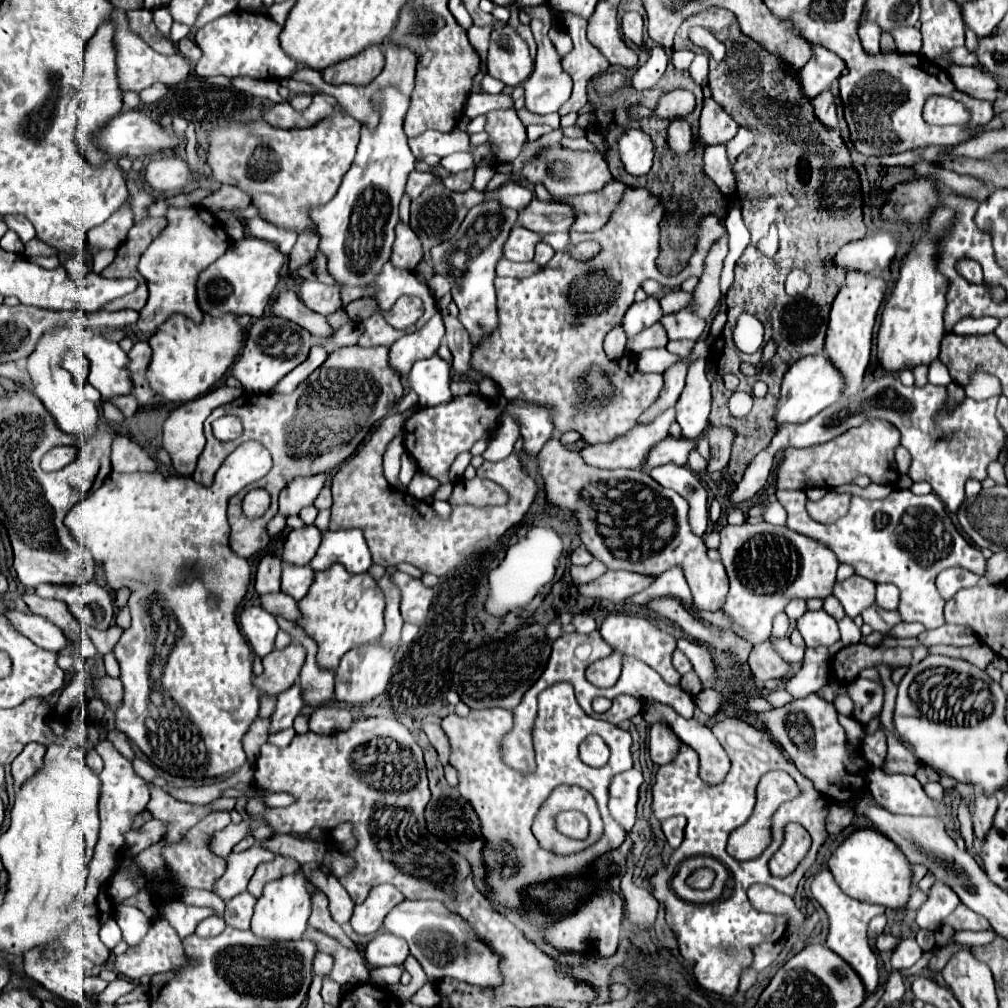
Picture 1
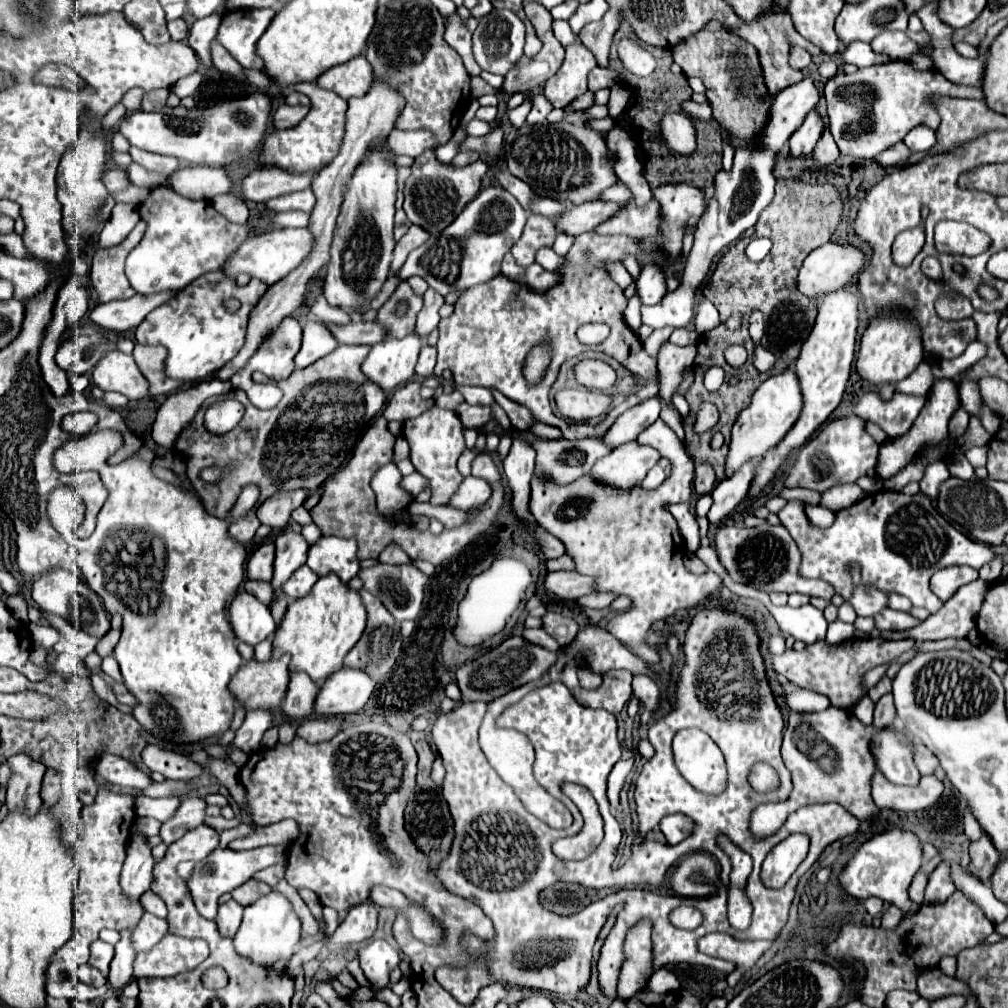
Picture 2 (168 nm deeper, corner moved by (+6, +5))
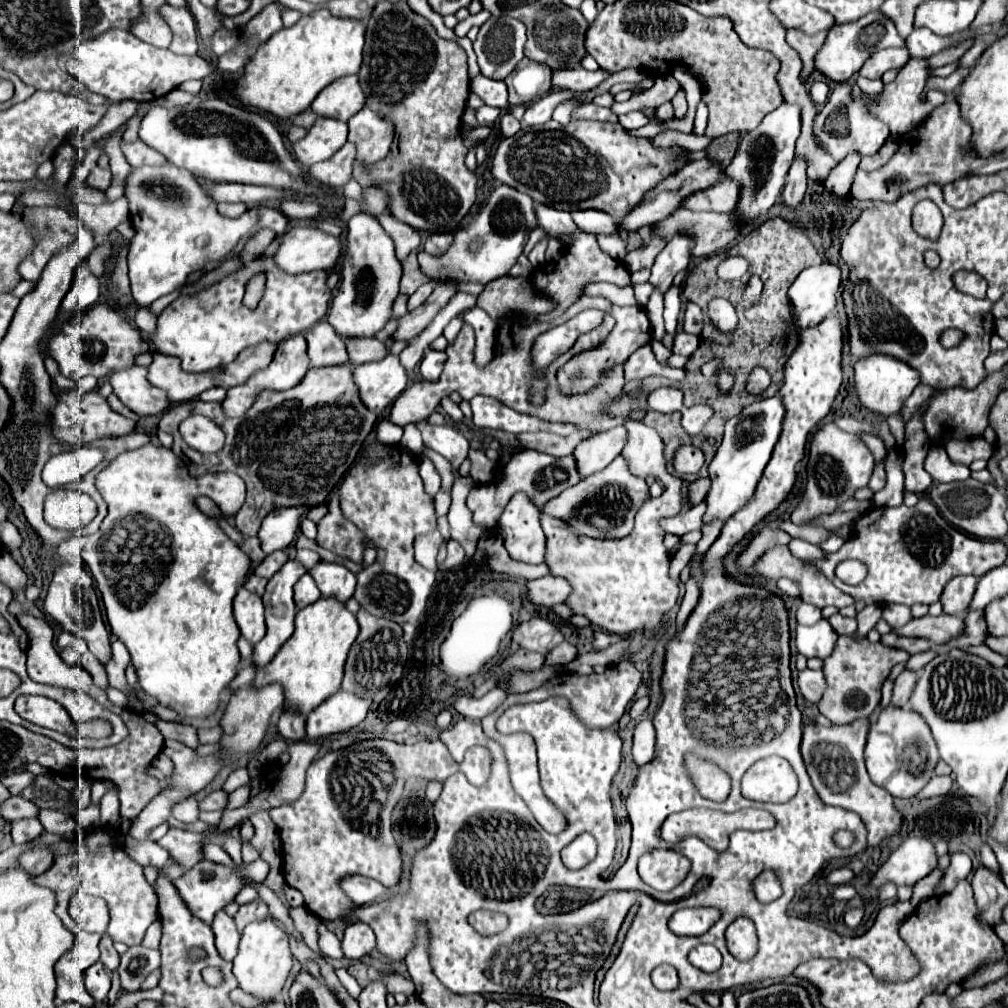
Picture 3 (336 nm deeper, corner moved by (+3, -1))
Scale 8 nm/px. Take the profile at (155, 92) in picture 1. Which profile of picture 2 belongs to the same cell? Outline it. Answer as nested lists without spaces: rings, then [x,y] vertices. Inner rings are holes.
[[[133,88],[133,90],[129,90],[129,92],[121,98],[121,104],[127,108],[127,112],[135,112],[135,110],[139,110],[139,106],[141,106],[141,96],[143,96],[143,90]]]

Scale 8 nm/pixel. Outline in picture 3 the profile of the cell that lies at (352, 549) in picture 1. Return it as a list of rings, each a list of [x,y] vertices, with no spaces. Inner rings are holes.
[[[320,560],[310,570],[310,576],[314,578],[322,594],[336,596],[342,602],[346,602],[356,590],[356,574],[352,574],[344,564],[338,562]]]

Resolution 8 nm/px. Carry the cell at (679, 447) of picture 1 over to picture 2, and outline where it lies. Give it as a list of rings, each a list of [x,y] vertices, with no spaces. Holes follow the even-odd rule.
[[[627,442],[611,450],[591,468],[591,478],[599,484],[631,490],[641,484],[645,474],[659,462],[659,452],[651,446]]]

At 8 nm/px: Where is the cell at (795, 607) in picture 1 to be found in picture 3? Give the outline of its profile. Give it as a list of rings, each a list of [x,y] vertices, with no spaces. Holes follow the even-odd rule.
[[[802,602],[802,604],[798,606],[798,610],[796,610],[796,620],[798,620],[800,624],[808,624],[808,626],[810,626],[810,624],[816,624],[820,618],[822,618],[820,608],[814,606],[814,604]]]

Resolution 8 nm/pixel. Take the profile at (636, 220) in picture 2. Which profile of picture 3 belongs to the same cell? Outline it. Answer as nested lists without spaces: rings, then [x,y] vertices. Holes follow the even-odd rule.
[[[678,208],[666,220],[654,224],[652,236],[670,242],[676,234],[684,234],[694,240],[694,256],[712,256],[716,252],[726,250],[730,242],[738,236],[732,226],[734,216],[730,214],[692,212],[686,208]]]

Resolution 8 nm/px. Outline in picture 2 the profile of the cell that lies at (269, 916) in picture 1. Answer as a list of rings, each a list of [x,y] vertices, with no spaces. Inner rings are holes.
[[[271,890],[267,896],[259,898],[255,904],[245,908],[241,928],[233,938],[233,946],[239,952],[239,956],[247,958],[249,962],[255,962],[257,966],[263,968],[273,968],[277,962],[289,960],[293,956],[299,940],[301,940],[301,922],[297,914],[293,912],[285,896]]]

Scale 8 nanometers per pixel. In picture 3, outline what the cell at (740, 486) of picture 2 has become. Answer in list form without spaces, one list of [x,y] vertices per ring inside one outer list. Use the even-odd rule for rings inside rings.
[[[712,520],[710,524],[702,524],[702,538],[696,544],[698,546],[698,554],[706,554],[708,548],[716,542],[716,538],[720,536],[722,530],[722,522],[720,520]]]

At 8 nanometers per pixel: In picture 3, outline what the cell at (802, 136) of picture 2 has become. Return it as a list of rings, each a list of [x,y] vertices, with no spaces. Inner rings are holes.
[[[796,156],[792,166],[790,166],[786,186],[782,192],[782,198],[788,206],[798,206],[804,192],[806,192],[806,180],[808,180],[806,178],[806,166],[808,166],[808,160],[804,156]]]

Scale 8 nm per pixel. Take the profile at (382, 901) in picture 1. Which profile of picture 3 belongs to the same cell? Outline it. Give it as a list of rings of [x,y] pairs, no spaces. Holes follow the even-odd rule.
[[[354,922],[354,924],[346,926],[344,938],[342,938],[342,952],[346,958],[358,960],[358,958],[370,954],[374,950],[374,946],[376,946],[376,936],[368,924]]]

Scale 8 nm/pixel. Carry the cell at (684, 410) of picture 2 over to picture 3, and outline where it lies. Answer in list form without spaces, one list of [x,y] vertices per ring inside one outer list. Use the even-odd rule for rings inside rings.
[[[652,338],[650,344],[657,361],[661,365],[667,366],[667,359],[671,355],[671,351],[668,350],[661,341],[658,341],[654,338]]]

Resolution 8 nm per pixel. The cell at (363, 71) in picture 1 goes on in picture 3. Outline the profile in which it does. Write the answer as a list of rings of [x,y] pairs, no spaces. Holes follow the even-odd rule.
[[[356,74],[342,76],[328,84],[312,102],[312,108],[318,116],[334,116],[338,120],[348,120],[354,116],[366,102],[364,90]]]

